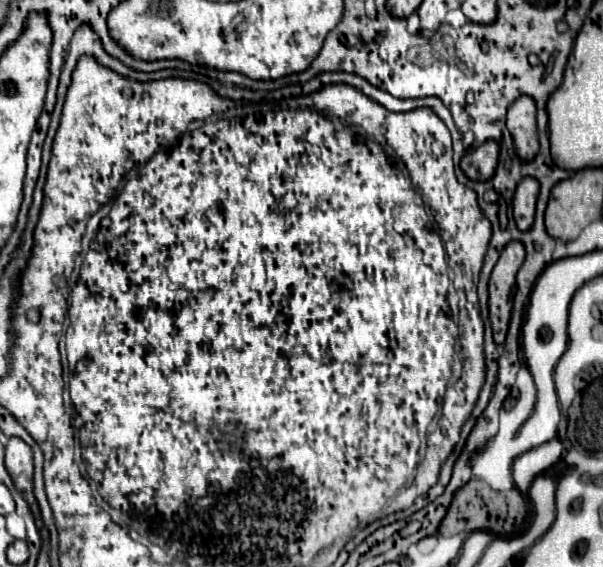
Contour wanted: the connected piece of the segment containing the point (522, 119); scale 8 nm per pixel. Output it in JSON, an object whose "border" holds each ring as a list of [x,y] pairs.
{"border":[[[520,96],[506,116],[506,126],[512,134],[514,148],[520,160],[530,162],[538,154],[538,130],[536,130],[536,106],[528,96]]]}

